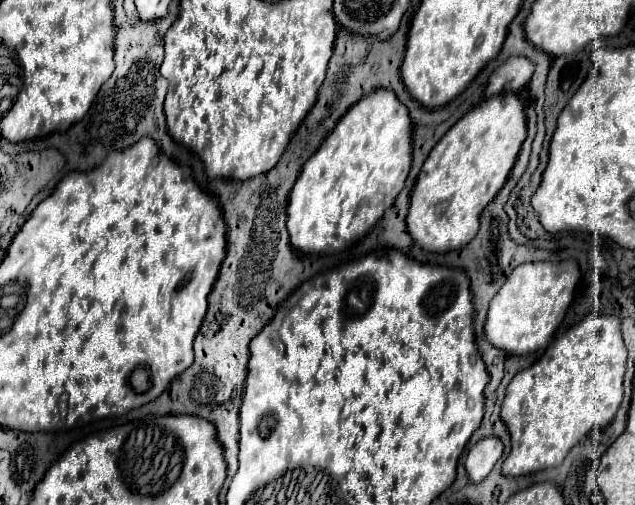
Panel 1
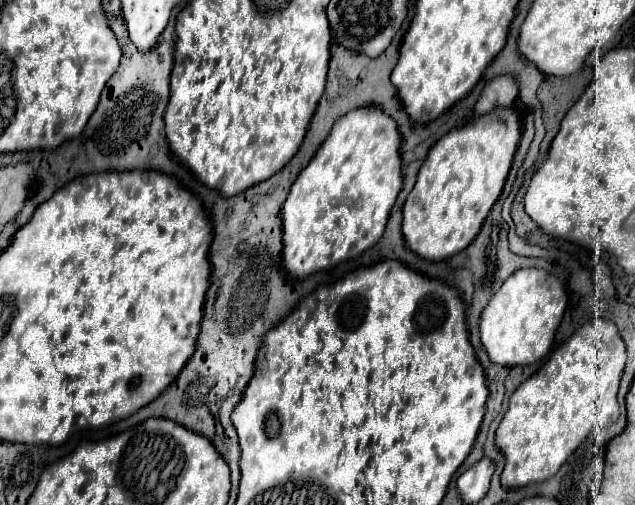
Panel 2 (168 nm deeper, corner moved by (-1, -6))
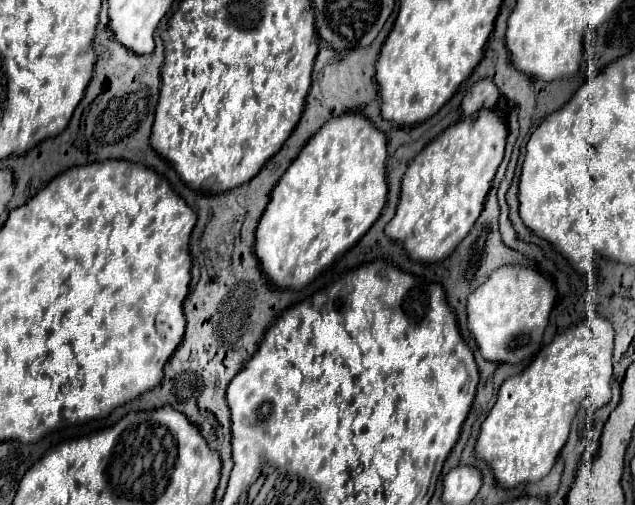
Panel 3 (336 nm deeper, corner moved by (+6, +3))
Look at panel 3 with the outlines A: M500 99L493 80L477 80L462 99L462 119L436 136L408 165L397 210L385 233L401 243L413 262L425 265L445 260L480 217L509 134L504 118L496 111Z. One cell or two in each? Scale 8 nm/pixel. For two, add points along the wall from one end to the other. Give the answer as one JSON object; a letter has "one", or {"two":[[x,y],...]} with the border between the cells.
{"A":{"two":[[495,109],[483,108],[471,115],[462,116]]}}

